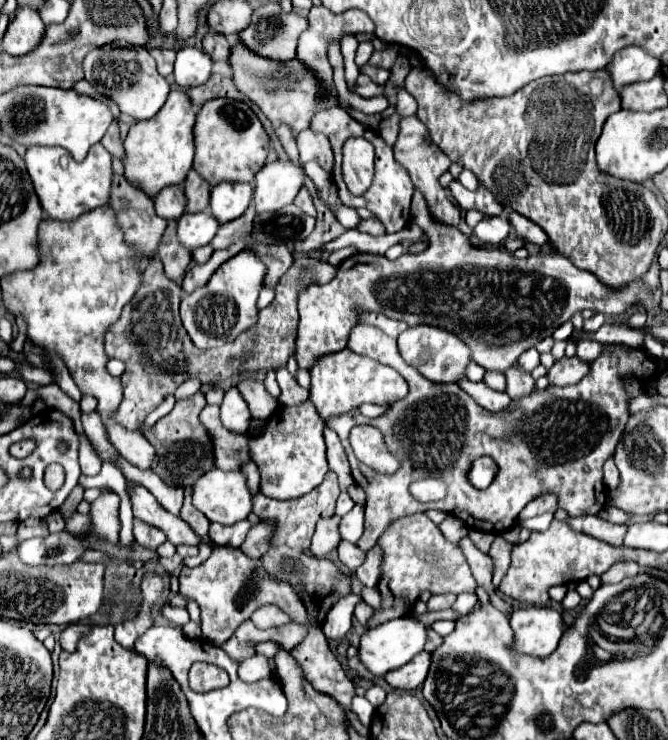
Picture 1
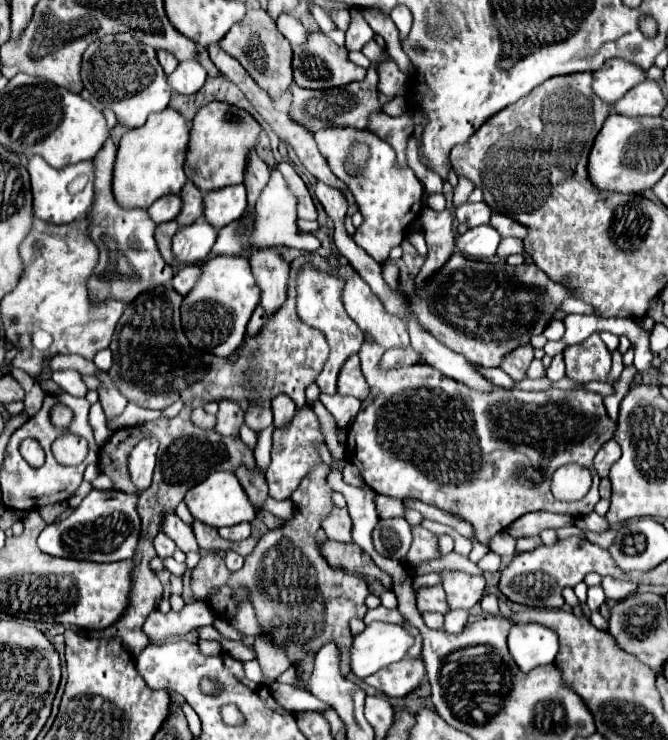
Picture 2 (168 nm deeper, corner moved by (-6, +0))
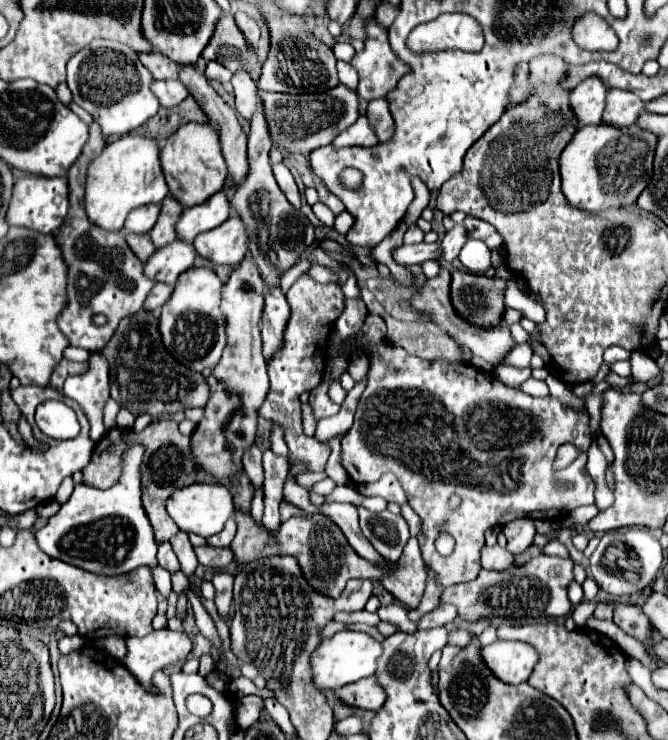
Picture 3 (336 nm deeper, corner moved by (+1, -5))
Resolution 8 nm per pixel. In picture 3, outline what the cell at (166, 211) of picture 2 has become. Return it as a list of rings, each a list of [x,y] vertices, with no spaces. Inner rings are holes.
[[[145,205],[145,207],[137,207],[135,211],[129,213],[123,231],[125,233],[149,233],[149,229],[153,229],[153,225],[157,223],[159,217],[159,207],[161,205]]]

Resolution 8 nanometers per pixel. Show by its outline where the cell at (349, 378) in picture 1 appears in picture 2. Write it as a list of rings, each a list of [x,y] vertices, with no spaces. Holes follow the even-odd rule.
[[[350,356],[348,362],[340,370],[340,380],[338,380],[338,392],[340,394],[352,394],[358,400],[368,398],[368,382],[360,370],[360,360],[358,356]]]

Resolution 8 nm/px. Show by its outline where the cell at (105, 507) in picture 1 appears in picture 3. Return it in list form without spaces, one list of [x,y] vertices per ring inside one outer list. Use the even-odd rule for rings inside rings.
[[[133,443],[133,447],[129,447],[125,451],[121,469],[127,469],[127,471],[111,489],[101,491],[101,489],[95,489],[89,485],[75,485],[71,499],[65,505],[61,505],[57,515],[53,515],[43,529],[37,531],[39,549],[53,559],[71,563],[75,567],[81,567],[81,569],[97,573],[97,575],[121,575],[121,573],[129,573],[131,569],[141,567],[141,565],[155,567],[157,565],[157,559],[155,559],[157,545],[155,545],[153,531],[151,531],[149,519],[145,515],[145,509],[141,507],[141,461],[143,461],[143,453],[145,453],[145,447],[141,443]]]

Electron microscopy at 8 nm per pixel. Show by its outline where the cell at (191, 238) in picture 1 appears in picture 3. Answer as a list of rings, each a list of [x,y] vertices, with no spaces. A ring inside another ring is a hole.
[[[175,239],[173,243],[157,249],[145,263],[145,273],[155,281],[175,285],[177,277],[195,265],[197,251],[191,243]]]

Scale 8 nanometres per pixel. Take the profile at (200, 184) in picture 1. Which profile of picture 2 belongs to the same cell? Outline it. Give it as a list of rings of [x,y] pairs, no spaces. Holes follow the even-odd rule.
[[[186,182],[184,188],[182,188],[182,192],[180,192],[180,198],[182,198],[182,210],[176,216],[176,222],[180,226],[194,224],[202,216],[202,210],[204,210],[202,192],[192,182]]]

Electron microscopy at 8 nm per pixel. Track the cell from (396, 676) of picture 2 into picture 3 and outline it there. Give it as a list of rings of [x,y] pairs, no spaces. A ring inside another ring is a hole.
[[[375,675],[365,677],[361,681],[355,681],[355,683],[349,683],[341,689],[337,689],[335,695],[341,701],[355,705],[359,709],[377,711],[377,709],[381,709],[381,705],[385,705],[385,689],[381,689],[381,685],[377,685]]]

